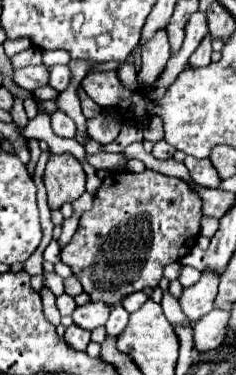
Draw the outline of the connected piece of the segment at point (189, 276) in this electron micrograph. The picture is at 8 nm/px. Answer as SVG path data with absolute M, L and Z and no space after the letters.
M181 265L181 269L179 269L179 281L181 281L181 285L183 287L191 287L191 285L195 285L197 281L199 281L199 277L201 277L201 271L195 271L195 267L187 267L187 265Z

